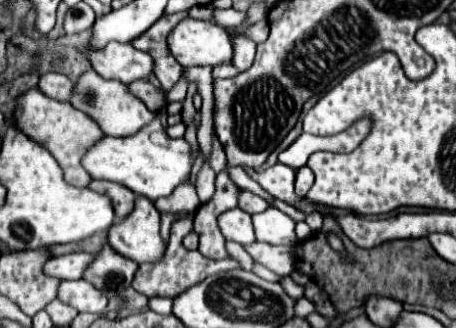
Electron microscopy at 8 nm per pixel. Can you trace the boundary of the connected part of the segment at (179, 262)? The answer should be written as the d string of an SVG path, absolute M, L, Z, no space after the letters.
M183 217L183 219L177 219L173 221L171 225L171 239L169 239L169 245L167 245L167 251L165 255L161 257L161 261L157 263L145 263L145 265L139 265L137 273L135 273L135 279L133 279L133 289L147 295L149 299L151 297L169 297L173 299L175 295L187 291L189 287L193 287L195 283L207 279L209 275L215 275L219 271L229 271L229 269L239 269L241 265L231 257L231 259L221 259L221 261L213 261L213 259L207 259L203 257L199 251L189 251L183 247L181 239L193 231L193 217Z

